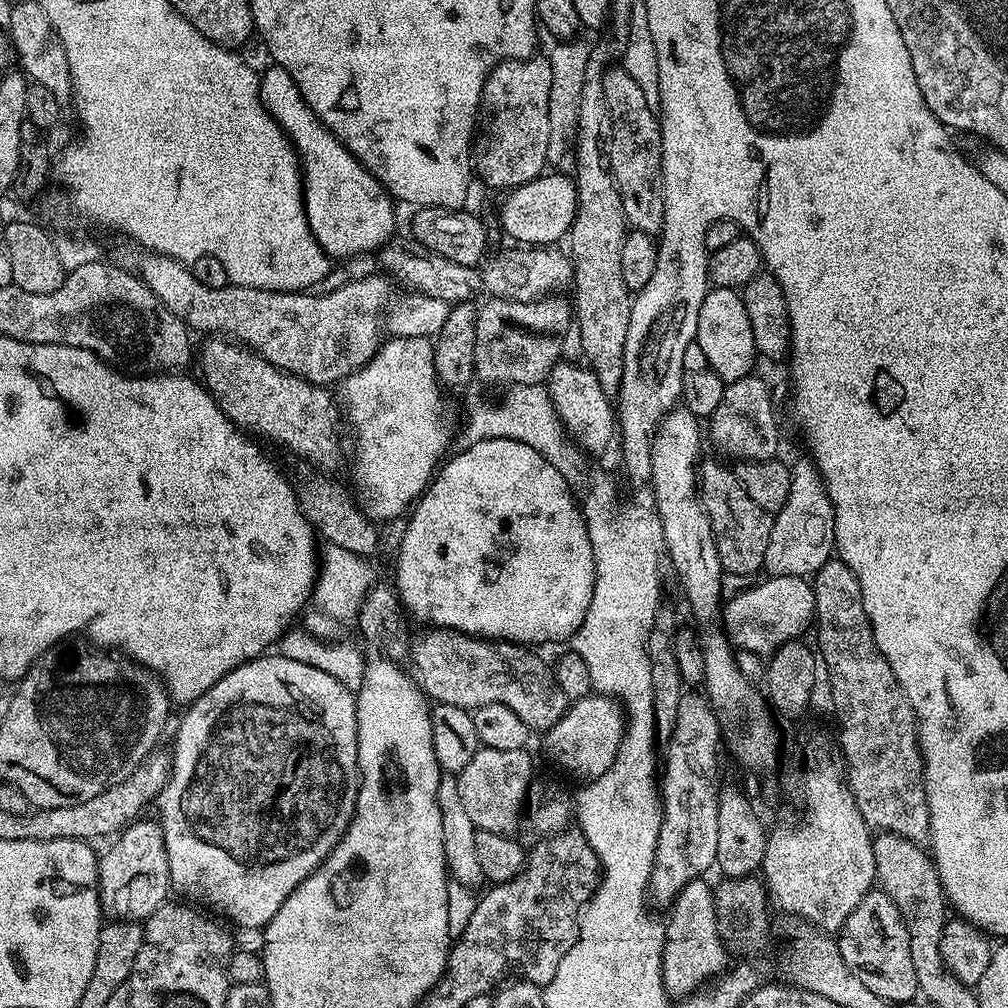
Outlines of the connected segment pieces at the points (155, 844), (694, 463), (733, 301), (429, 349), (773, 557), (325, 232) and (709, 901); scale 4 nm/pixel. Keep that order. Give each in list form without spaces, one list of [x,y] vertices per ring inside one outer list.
[[[137,819],[128,825],[123,832],[119,833],[111,841],[112,844],[99,857],[98,882],[100,883],[100,906],[103,915],[109,921],[130,920],[133,922],[143,922],[148,919],[154,910],[158,910],[169,899],[168,888],[172,884],[170,878],[170,866],[168,865],[168,855],[164,845],[164,835],[159,823],[155,819]]]
[[[687,410],[669,411],[668,415],[657,424],[656,430],[652,434],[650,489],[652,488],[652,496],[656,499],[654,511],[662,522],[667,559],[668,556],[672,559],[672,568],[676,571],[681,586],[684,587],[684,596],[688,599],[693,614],[702,623],[708,624],[715,616],[717,619],[721,615],[720,587],[723,586],[724,580],[726,581],[726,573],[722,562],[718,558],[718,546],[714,542],[710,530],[710,518],[706,514],[706,510],[700,505],[698,495],[698,465],[702,460],[702,455],[700,456],[700,428],[702,432],[701,421]]]
[[[713,287],[698,310],[698,330],[694,341],[702,346],[702,354],[710,361],[710,366],[722,378],[725,384],[738,382],[738,378],[753,375],[752,368],[758,361],[754,330],[750,326],[750,314],[746,314],[743,295],[735,288]]]
[[[396,334],[393,337],[393,340],[385,339],[381,343],[380,349],[374,354],[374,358],[370,358],[370,362],[366,362],[366,366],[362,366],[354,374],[350,374],[345,380],[341,380],[338,385],[338,403],[342,409],[342,416],[346,421],[347,427],[348,424],[352,427],[352,436],[356,439],[356,457],[352,460],[352,468],[356,471],[356,484],[360,487],[358,500],[362,505],[364,515],[373,522],[392,520],[395,516],[400,515],[403,517],[415,505],[416,501],[424,495],[428,485],[432,483],[438,469],[441,467],[442,461],[445,459],[444,451],[449,451],[454,437],[453,429],[448,429],[448,420],[444,417],[444,400],[440,397],[442,383],[440,377],[436,375],[433,341],[427,336],[410,337]]]
[[[804,458],[791,465],[792,485],[786,506],[772,516],[770,546],[766,546],[763,571],[769,577],[805,576],[811,578],[826,561],[833,559],[836,546],[835,508],[828,491],[824,489],[824,479],[811,459]]]
[[[271,67],[259,73],[260,100],[266,111],[280,124],[280,129],[288,135],[300,158],[304,212],[316,241],[332,258],[360,256],[363,252],[379,253],[395,237],[392,235],[396,232],[397,205],[393,197],[362,167],[352,151],[312,113],[286,69]]]
[[[701,878],[686,882],[670,905],[672,917],[666,920],[664,930],[662,982],[672,998],[683,998],[701,991],[725,971],[724,963],[730,959],[716,925],[716,893],[713,885],[706,881]]]

